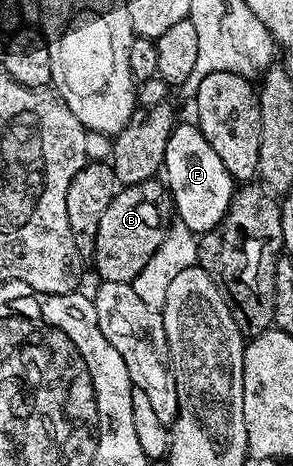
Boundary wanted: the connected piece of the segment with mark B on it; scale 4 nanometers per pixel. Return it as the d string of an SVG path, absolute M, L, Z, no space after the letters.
M160 180L144 181L138 185L118 188L95 235L95 251L91 264L97 268L98 278L111 283L131 283L147 267L147 259L161 246L167 232L167 220L161 208L167 205L167 189Z

